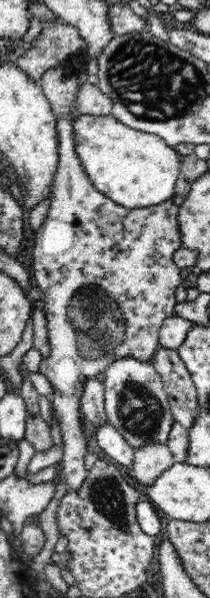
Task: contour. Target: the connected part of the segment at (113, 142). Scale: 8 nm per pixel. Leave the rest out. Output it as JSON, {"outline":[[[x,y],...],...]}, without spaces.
{"outline":[[[112,114],[74,116],[75,144],[81,164],[94,187],[128,209],[171,201],[181,188],[180,153],[160,136],[129,128]]]}

